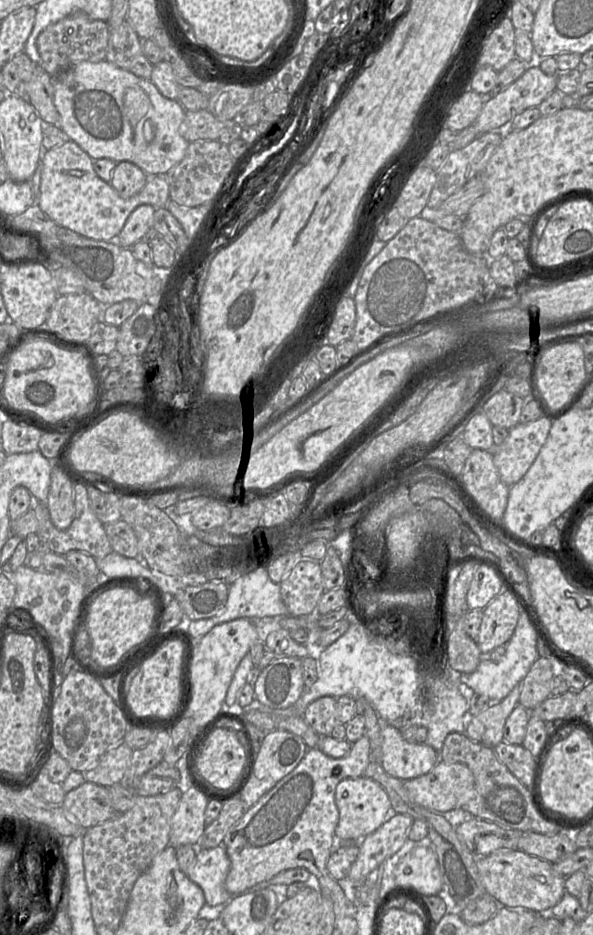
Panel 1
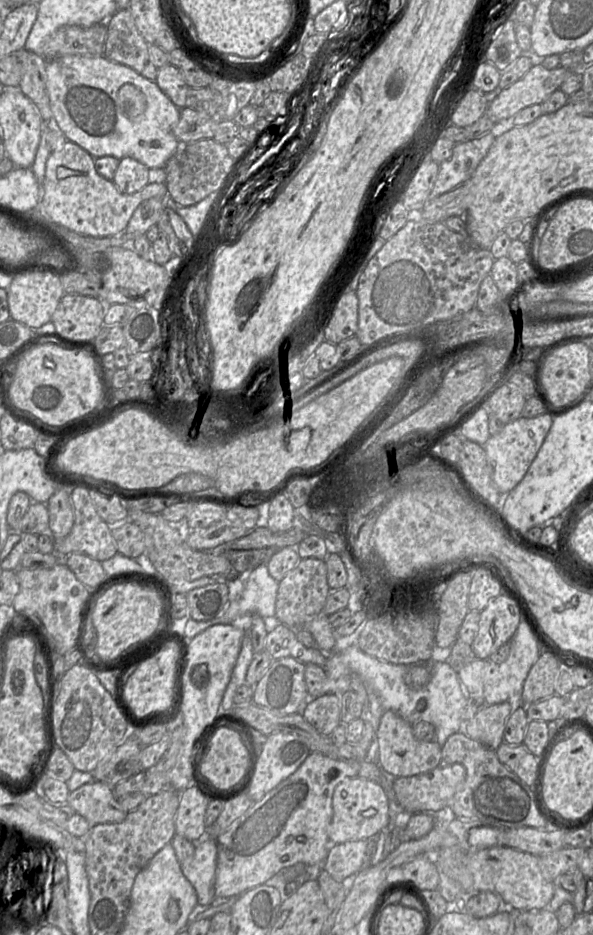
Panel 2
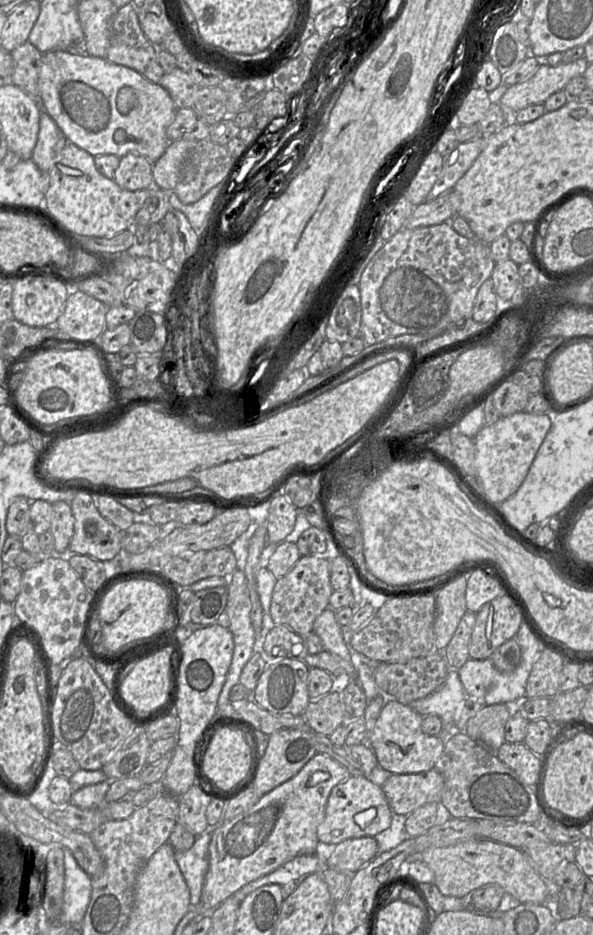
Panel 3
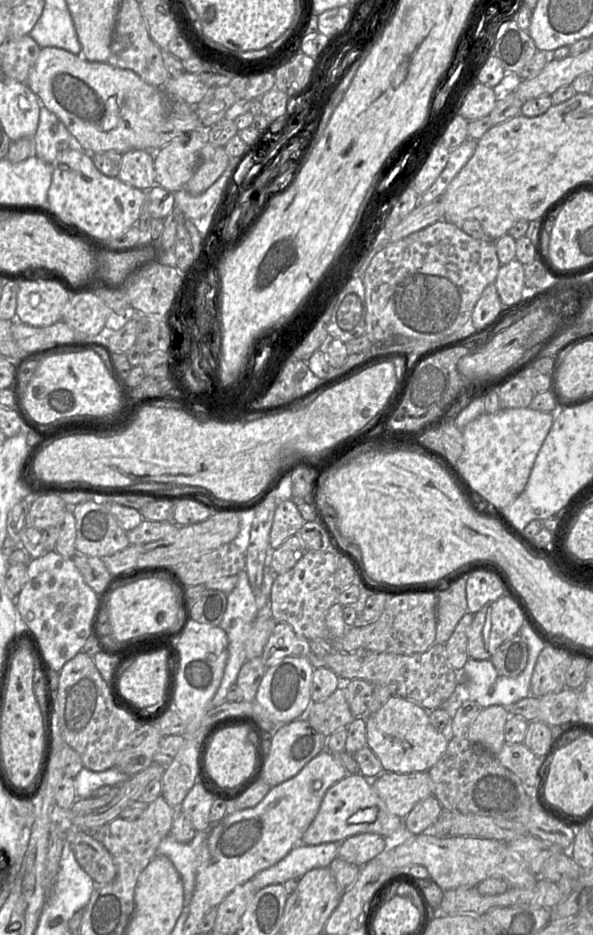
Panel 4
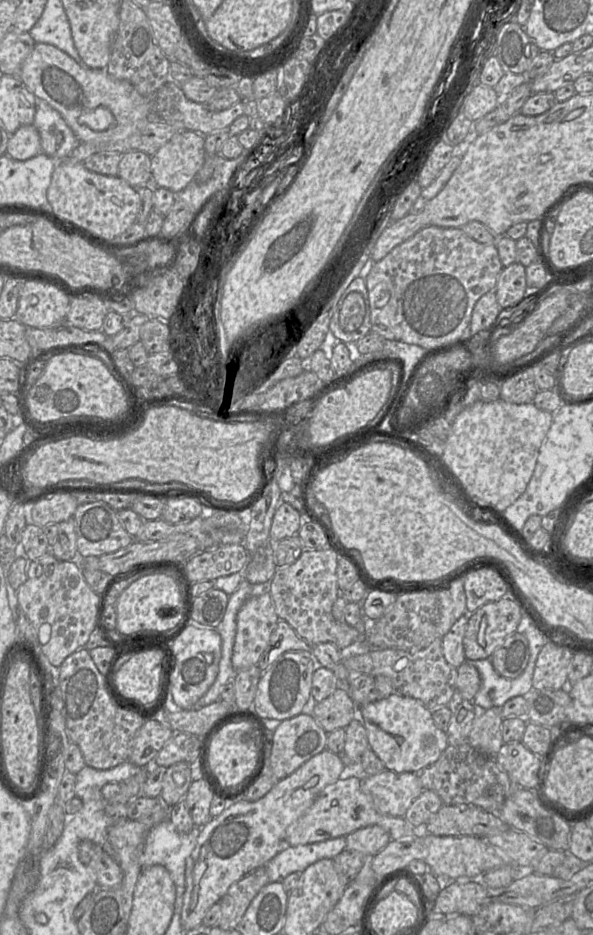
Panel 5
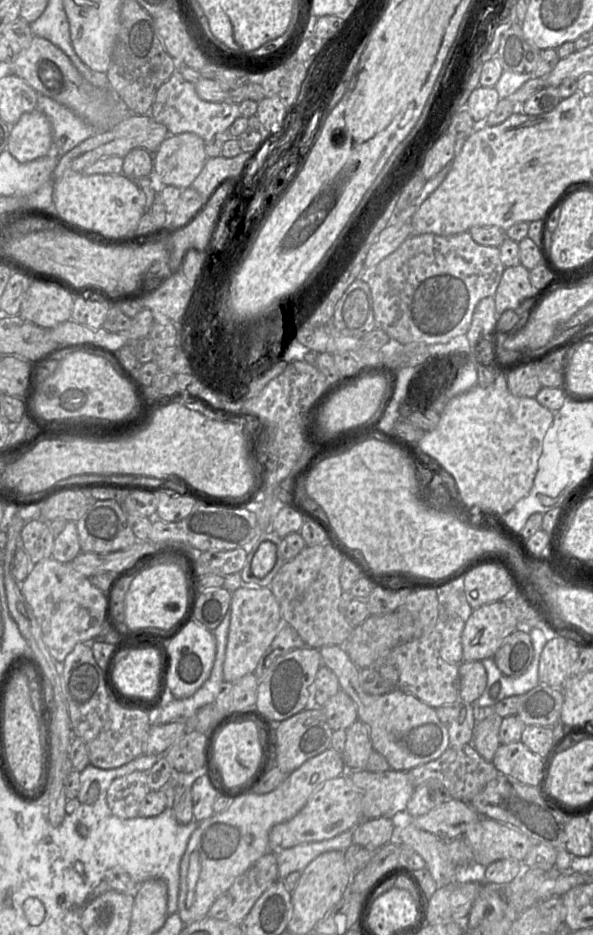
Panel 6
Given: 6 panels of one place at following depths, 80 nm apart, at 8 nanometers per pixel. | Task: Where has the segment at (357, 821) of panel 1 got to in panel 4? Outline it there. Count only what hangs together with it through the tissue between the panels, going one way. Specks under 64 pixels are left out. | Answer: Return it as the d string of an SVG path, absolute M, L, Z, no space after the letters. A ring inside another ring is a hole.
M361 773L347 774L342 780L332 785L325 793L316 817L304 833L301 843L316 845L322 843L341 843L348 837L361 833L375 833L387 837L402 826L403 820L392 814L385 802L374 789L371 780ZM377 809L376 820L372 823L349 823L349 818L359 810Z

